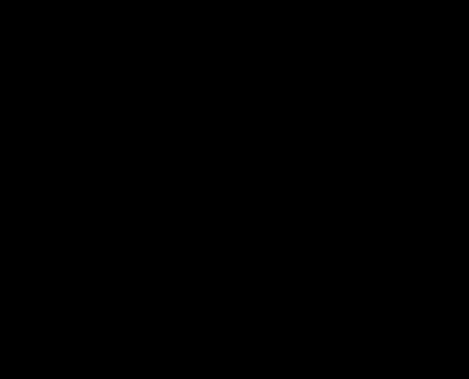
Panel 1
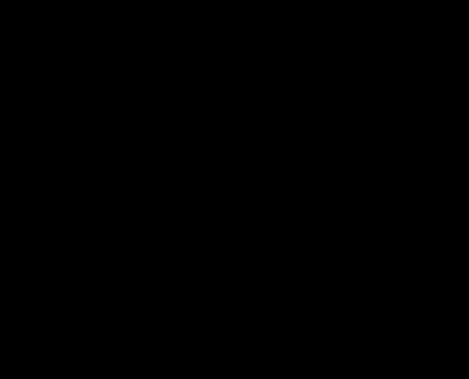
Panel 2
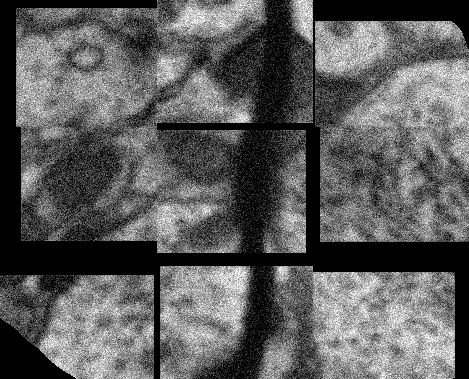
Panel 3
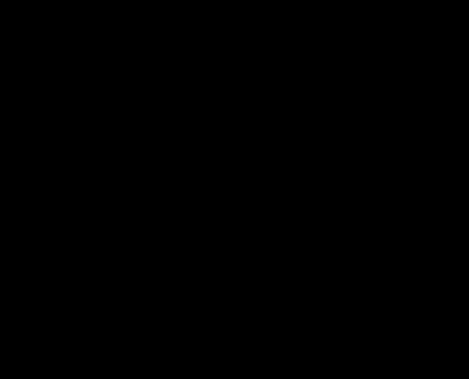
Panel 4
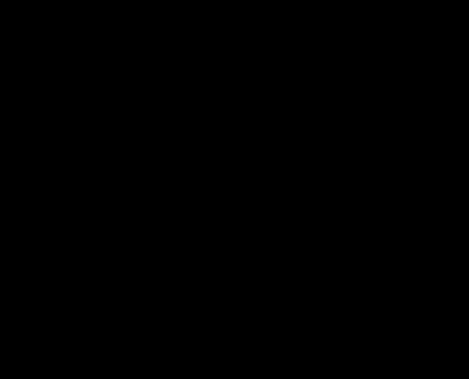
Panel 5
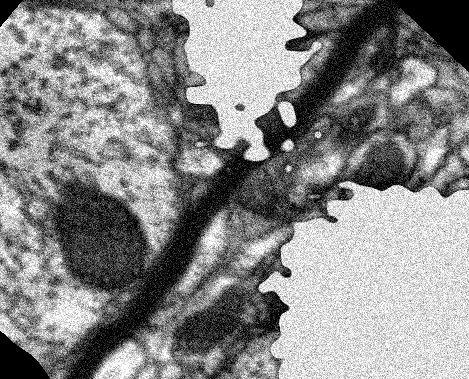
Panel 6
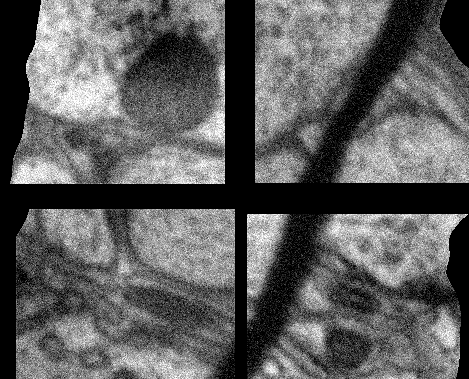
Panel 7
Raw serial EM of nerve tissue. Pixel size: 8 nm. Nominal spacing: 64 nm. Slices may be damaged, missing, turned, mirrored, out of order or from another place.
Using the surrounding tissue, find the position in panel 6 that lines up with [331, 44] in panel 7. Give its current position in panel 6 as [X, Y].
[127, 98]

